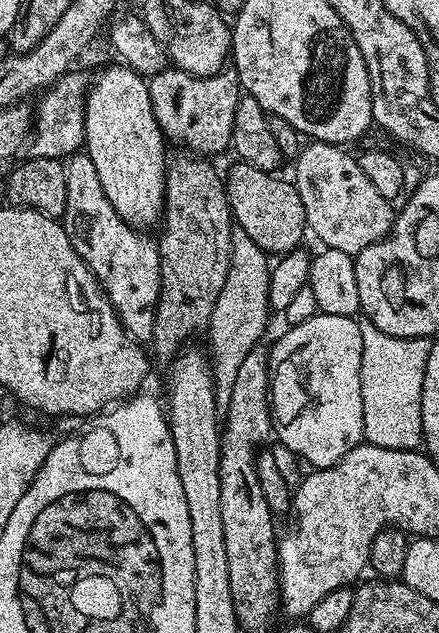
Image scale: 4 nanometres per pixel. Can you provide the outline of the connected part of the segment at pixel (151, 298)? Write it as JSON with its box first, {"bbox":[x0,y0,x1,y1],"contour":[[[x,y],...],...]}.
{"bbox":[62,152,160,343],"contour":[[[87,152],[73,153],[66,161],[66,211],[62,224],[74,251],[90,267],[93,275],[100,280],[104,294],[110,299],[116,317],[124,325],[129,337],[137,343],[148,343],[154,331],[154,315],[160,294],[160,247],[155,240],[148,238],[147,232],[133,229],[120,218],[118,211],[110,207],[110,199],[106,199],[106,191],[102,191],[102,183],[98,183],[98,171],[94,171],[94,163]]]}

